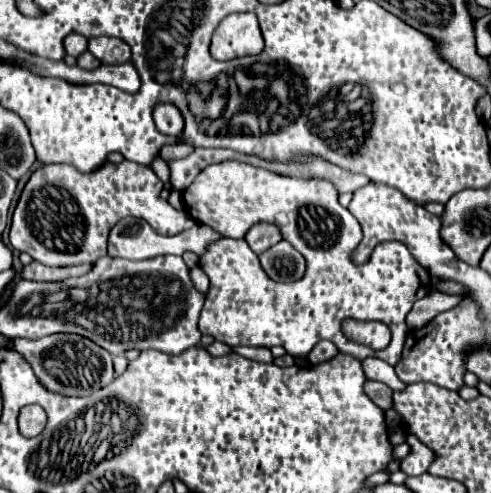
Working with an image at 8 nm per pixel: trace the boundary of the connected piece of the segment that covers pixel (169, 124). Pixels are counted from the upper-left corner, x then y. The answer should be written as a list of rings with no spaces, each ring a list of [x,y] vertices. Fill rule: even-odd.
[[[160,103],[154,107],[152,111],[152,117],[156,121],[156,127],[166,133],[166,135],[176,135],[176,133],[182,133],[182,115],[180,111],[170,105],[170,103]]]

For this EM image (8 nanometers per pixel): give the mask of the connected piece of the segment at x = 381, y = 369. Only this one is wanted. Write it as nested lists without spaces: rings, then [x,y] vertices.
[[[368,357],[362,361],[362,367],[366,371],[366,377],[372,381],[380,381],[384,385],[388,385],[394,391],[402,391],[406,385],[398,379],[398,375],[394,373],[394,367],[390,367],[386,361],[378,359],[378,357]]]

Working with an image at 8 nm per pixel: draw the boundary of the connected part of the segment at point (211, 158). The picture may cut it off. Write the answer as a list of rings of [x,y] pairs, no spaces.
[[[194,149],[184,159],[168,161],[170,181],[178,181],[176,185],[188,186],[195,180],[196,175],[204,167],[208,167],[210,163],[222,163],[222,161],[230,161],[230,159],[248,163],[248,161],[260,161],[262,157],[258,157],[258,155],[246,155],[246,153],[236,153],[232,149]]]

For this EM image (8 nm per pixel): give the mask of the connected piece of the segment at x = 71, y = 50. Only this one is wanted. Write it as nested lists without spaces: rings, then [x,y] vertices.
[[[72,33],[72,35],[68,35],[68,37],[64,39],[64,49],[66,49],[68,55],[78,57],[80,53],[84,53],[84,51],[88,49],[88,41],[86,41],[82,35]]]

